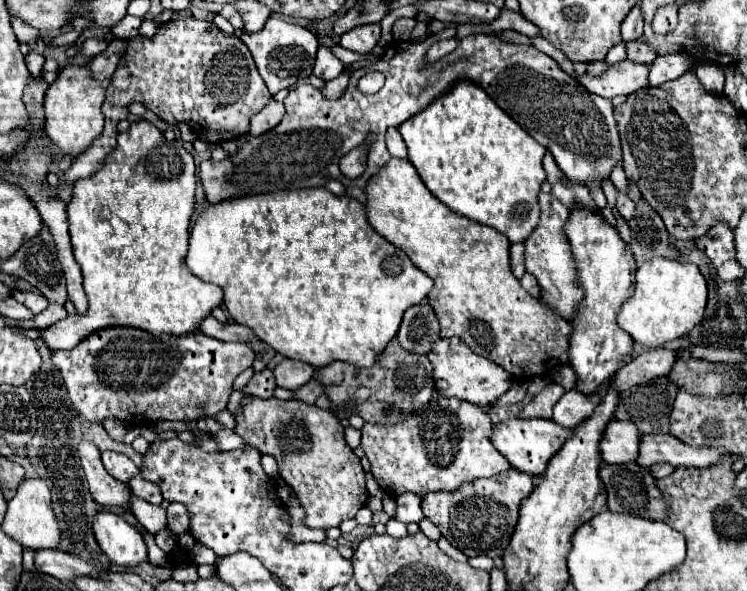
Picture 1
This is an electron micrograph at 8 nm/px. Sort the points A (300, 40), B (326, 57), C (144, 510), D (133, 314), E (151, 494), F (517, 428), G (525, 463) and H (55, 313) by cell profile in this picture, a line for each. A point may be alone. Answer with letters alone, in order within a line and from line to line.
A
B
C
D
E
F G
H

